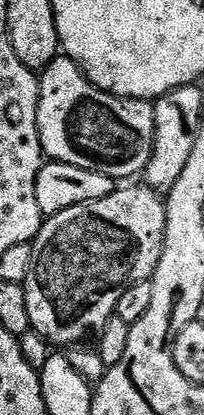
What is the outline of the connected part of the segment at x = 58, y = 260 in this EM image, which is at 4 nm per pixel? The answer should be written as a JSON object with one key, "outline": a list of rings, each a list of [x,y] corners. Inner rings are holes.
{"outline":[[[139,185],[119,186],[108,197],[100,197],[100,201],[88,201],[84,205],[72,205],[72,209],[64,209],[64,213],[56,213],[49,216],[39,229],[37,237],[32,244],[34,249],[34,264],[28,273],[25,281],[26,296],[28,297],[28,321],[31,331],[36,332],[40,338],[46,340],[50,345],[58,349],[65,349],[81,344],[91,335],[97,337],[102,334],[104,325],[114,316],[116,305],[120,305],[120,297],[124,297],[124,289],[128,289],[131,283],[139,283],[145,279],[150,279],[154,274],[156,265],[160,261],[160,253],[164,245],[164,233],[166,232],[166,201],[159,192],[152,187]]]}

